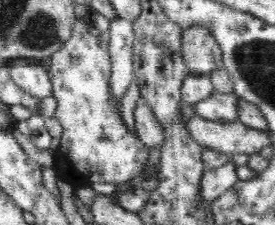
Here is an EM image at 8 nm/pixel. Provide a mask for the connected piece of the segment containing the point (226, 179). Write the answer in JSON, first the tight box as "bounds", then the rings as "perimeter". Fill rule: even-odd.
{"bounds":[201,160,239,206],"perimeter":[[[231,160],[223,167],[206,170],[201,181],[201,196],[211,206],[223,192],[226,192],[239,180],[237,167]]]}

